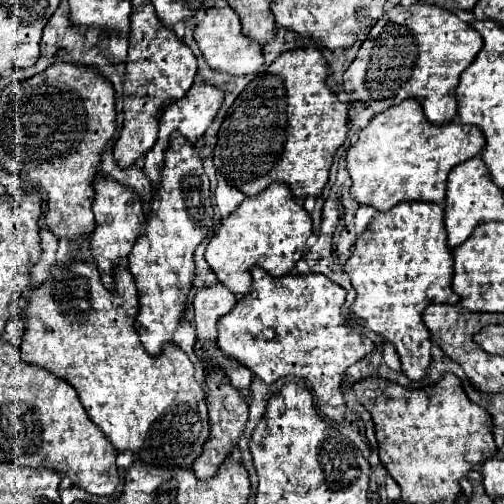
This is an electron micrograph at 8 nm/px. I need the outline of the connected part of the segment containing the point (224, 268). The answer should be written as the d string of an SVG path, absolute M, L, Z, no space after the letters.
M273 181L259 195L245 197L231 215L221 219L219 229L205 249L205 259L227 289L231 289L235 295L245 295L251 289L251 267L263 267L273 277L291 273L295 263L307 251L309 235L309 213L297 203L285 183Z

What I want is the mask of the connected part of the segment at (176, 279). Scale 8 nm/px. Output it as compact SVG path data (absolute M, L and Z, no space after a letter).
M173 133L169 147L165 149L165 165L161 169L161 183L153 193L151 213L145 225L145 231L137 237L131 253L129 253L129 271L135 279L137 295L139 295L139 313L137 313L137 333L149 355L157 355L161 345L173 339L175 329L179 327L179 319L185 309L185 297L191 293L191 281L195 279L193 251L205 239L213 235L213 205L209 191L209 177L203 171L201 157L193 143L189 143L181 133Z

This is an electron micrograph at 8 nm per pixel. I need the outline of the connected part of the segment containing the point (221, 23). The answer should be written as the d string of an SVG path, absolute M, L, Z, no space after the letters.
M211 7L205 15L203 21L195 25L193 37L205 57L205 61L215 69L215 71L225 71L225 73L253 73L263 65L263 53L261 45L241 33L241 21L239 15L231 7Z

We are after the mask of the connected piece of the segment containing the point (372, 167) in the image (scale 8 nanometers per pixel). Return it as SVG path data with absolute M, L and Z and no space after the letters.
M405 99L403 103L385 109L383 113L375 115L367 127L359 131L359 141L347 151L347 171L353 179L353 199L357 199L363 205L371 205L377 211L389 211L397 203L403 201L431 201L431 203L443 203L445 199L445 183L449 171L475 157L485 145L485 137L481 129L475 125L463 125L463 123L445 123L445 125L433 125L427 121L423 107L417 99Z

